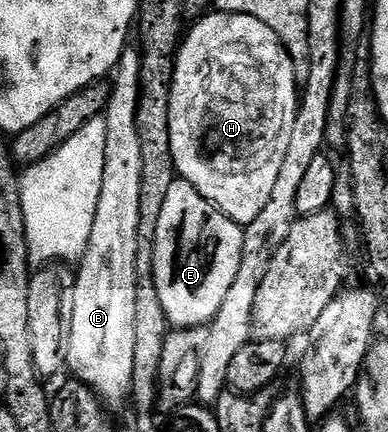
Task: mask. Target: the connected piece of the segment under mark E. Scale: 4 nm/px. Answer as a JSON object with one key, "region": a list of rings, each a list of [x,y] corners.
{"region":[[[177,178],[166,193],[157,237],[153,247],[153,277],[158,301],[176,329],[200,329],[211,323],[222,309],[222,301],[242,261],[244,227],[228,219],[182,178]]]}

